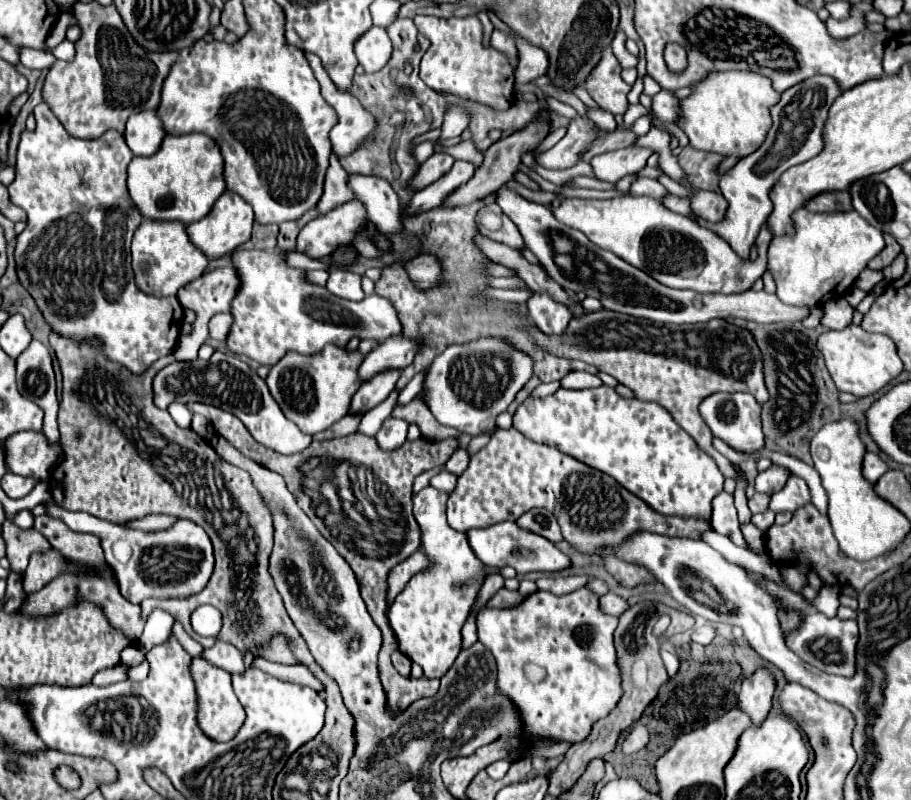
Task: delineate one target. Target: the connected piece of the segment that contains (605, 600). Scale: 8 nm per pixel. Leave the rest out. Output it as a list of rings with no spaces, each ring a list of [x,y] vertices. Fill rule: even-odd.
[[[608,592],[606,596],[600,598],[600,606],[604,612],[612,614],[612,616],[620,616],[624,610],[628,610],[628,602],[620,596],[616,596],[614,592]]]

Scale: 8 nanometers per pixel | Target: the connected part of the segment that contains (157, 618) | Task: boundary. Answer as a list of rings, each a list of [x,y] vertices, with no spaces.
[[[154,610],[150,616],[148,616],[148,622],[146,622],[146,628],[140,636],[140,646],[144,650],[156,646],[156,644],[162,644],[168,640],[170,632],[172,632],[172,624],[174,624],[174,618],[170,616],[170,612],[166,610]]]

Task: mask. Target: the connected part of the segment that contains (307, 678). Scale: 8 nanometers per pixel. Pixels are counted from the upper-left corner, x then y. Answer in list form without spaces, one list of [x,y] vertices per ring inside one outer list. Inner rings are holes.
[[[258,656],[258,658],[252,660],[252,666],[260,668],[260,670],[272,674],[272,676],[288,678],[288,682],[304,682],[306,686],[312,686],[318,692],[324,690],[324,684],[314,678],[314,674],[310,672],[310,668],[306,668],[302,664],[298,664],[298,666],[280,666],[280,664],[272,664],[272,662],[268,662],[268,660],[264,660],[264,658]]]

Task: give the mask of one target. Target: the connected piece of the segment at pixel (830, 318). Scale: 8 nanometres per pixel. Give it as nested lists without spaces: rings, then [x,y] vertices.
[[[838,298],[838,300],[828,300],[824,306],[824,318],[822,324],[830,330],[842,330],[844,326],[848,326],[852,322],[852,314],[854,308],[846,302],[846,298]]]

